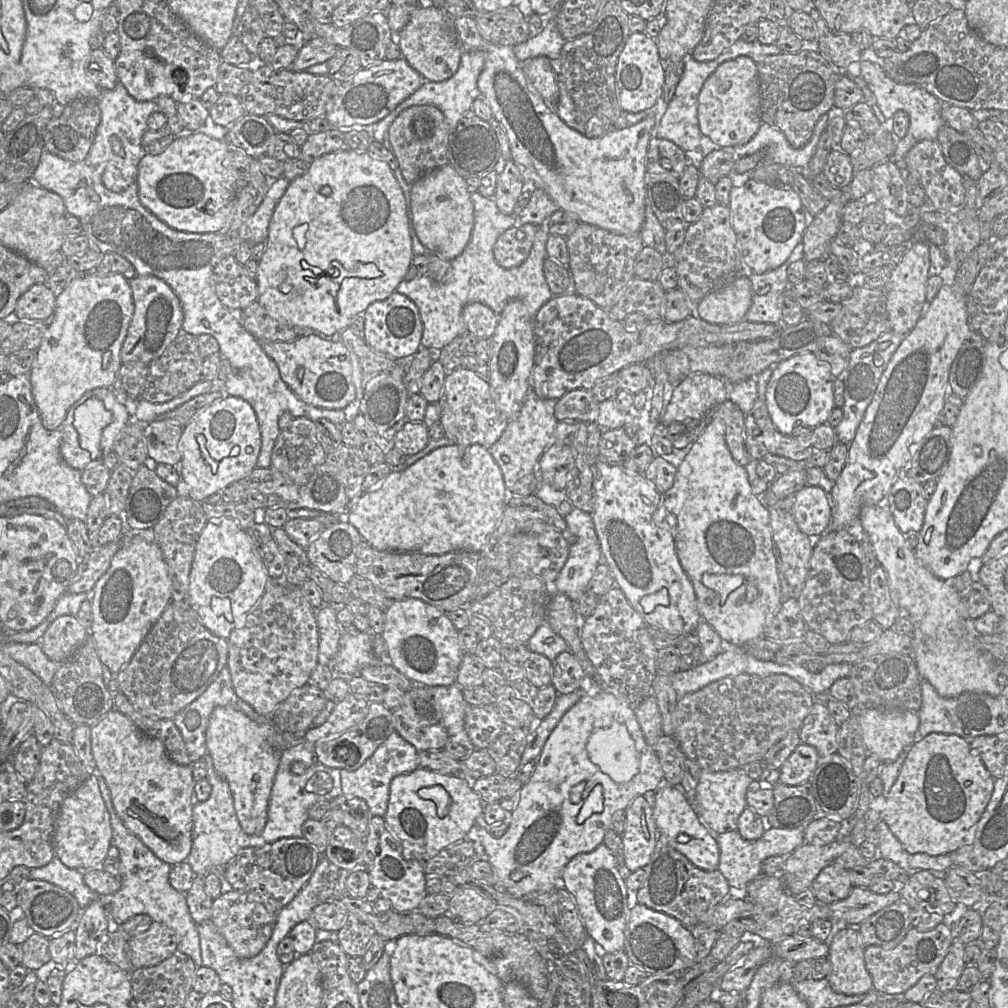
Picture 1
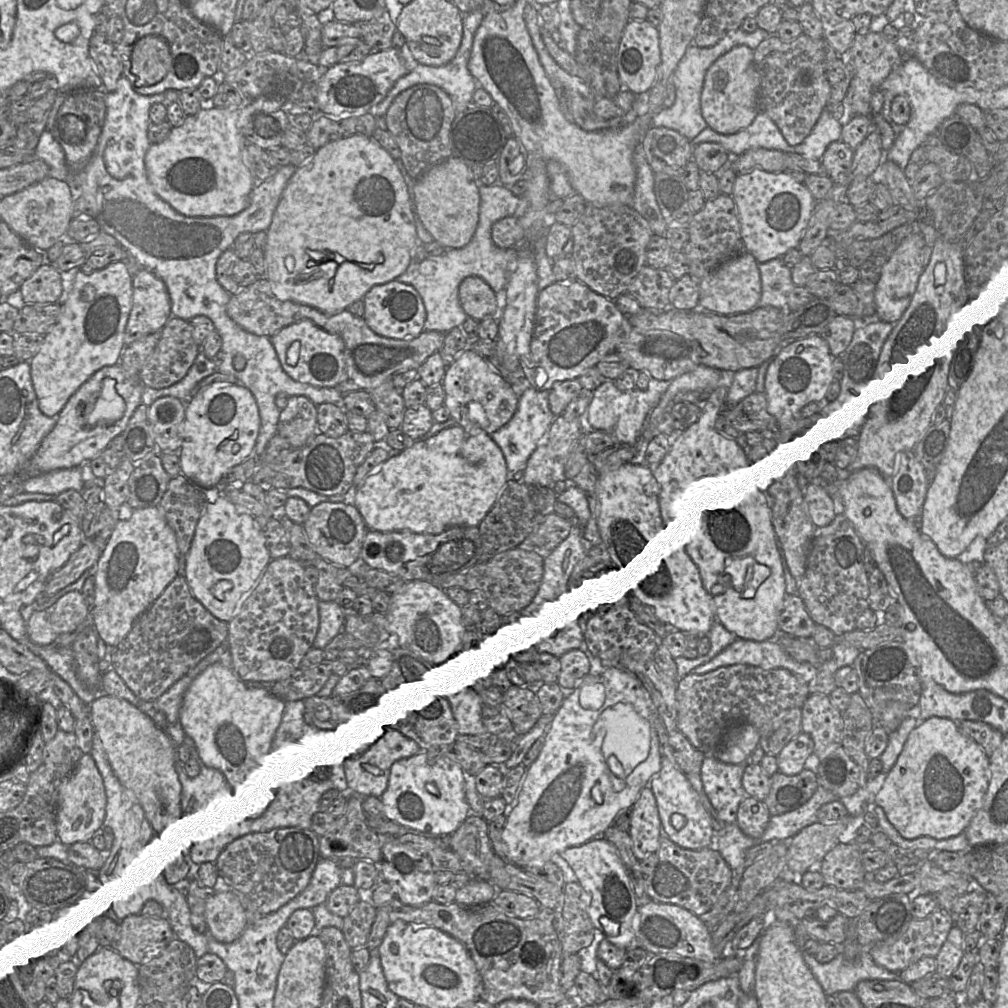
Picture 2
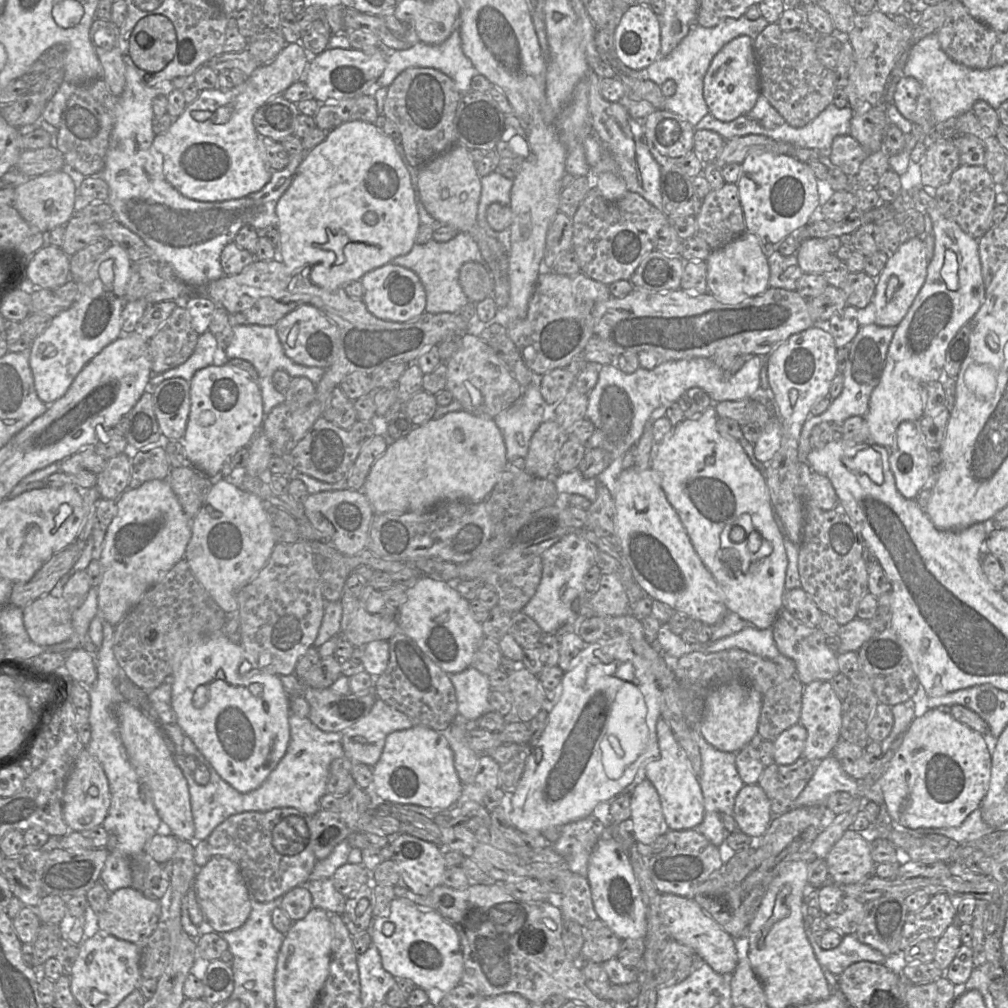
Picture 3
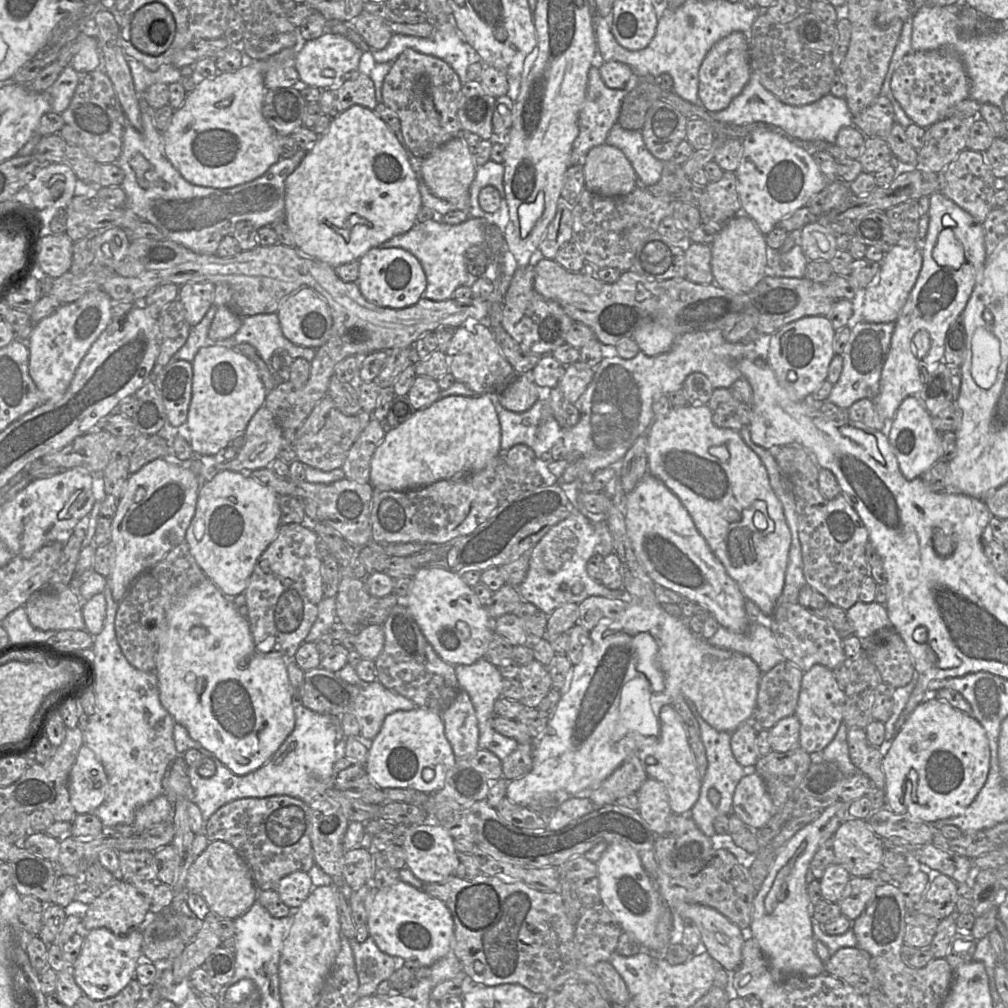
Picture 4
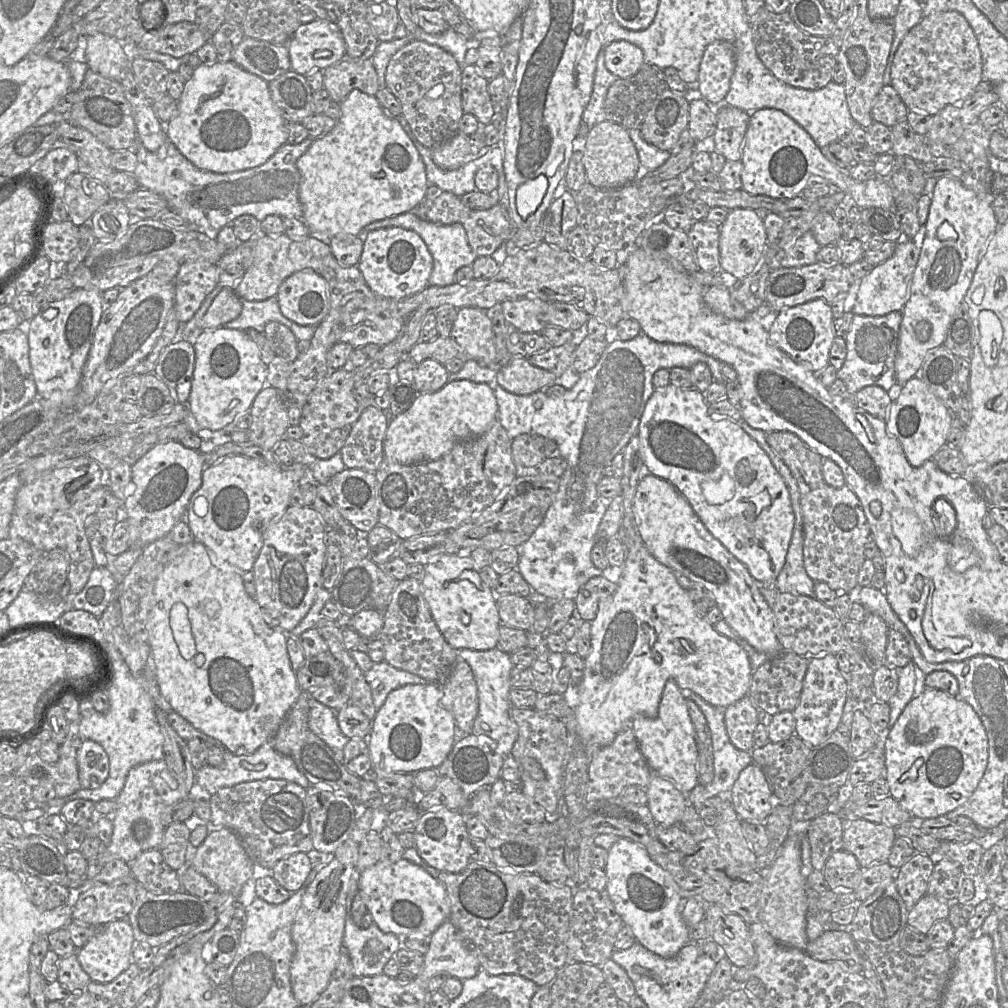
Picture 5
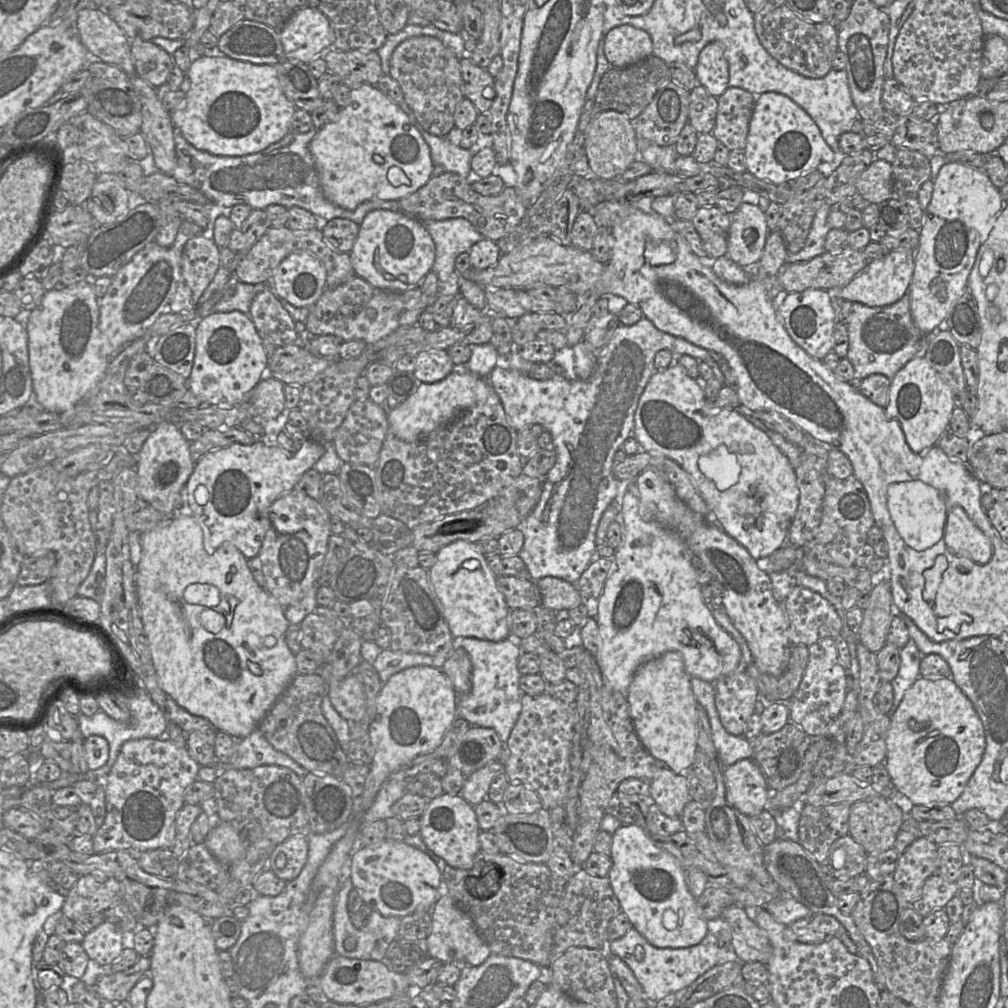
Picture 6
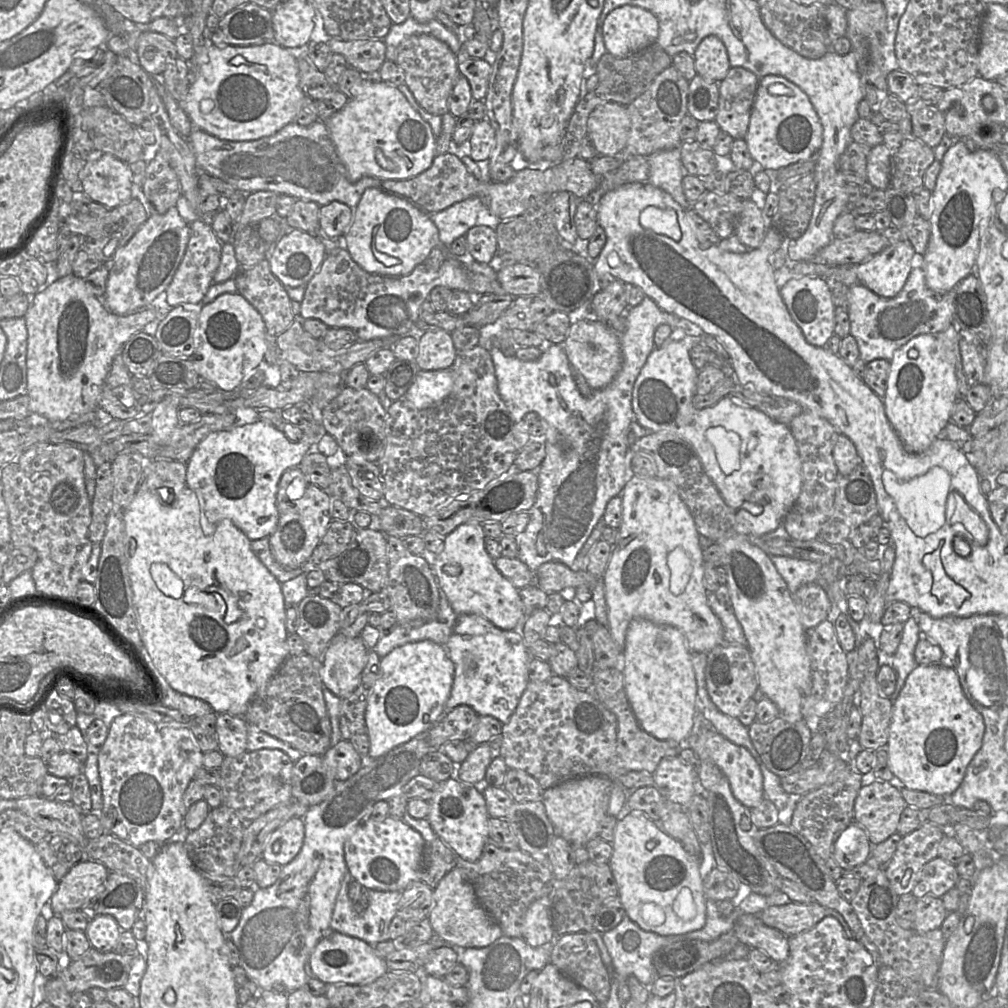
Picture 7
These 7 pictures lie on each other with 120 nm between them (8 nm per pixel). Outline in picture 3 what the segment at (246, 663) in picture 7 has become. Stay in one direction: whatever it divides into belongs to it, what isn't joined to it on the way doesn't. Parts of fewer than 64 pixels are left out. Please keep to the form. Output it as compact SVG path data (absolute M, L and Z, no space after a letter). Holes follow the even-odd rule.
M220 631L190 645L170 675L171 703L178 725L219 776L240 793L260 787L285 755L290 741L291 712L281 677L268 673L240 675L239 668L244 660L240 643Z

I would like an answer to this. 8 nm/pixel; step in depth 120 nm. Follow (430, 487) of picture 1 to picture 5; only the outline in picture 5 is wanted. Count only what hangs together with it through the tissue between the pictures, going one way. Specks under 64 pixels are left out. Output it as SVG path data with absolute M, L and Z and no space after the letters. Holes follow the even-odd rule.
M469 380L448 381L440 390L419 394L413 404L388 423L383 443L387 460L412 465L436 460L458 442L483 435L498 420L492 386Z

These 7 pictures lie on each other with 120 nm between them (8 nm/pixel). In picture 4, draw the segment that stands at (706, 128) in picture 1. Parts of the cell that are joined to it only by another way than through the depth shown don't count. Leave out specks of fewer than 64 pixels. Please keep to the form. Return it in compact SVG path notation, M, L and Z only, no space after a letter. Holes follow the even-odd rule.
M732 32L719 40L705 56L699 70L699 101L708 112L727 108L750 80L750 44L743 32Z

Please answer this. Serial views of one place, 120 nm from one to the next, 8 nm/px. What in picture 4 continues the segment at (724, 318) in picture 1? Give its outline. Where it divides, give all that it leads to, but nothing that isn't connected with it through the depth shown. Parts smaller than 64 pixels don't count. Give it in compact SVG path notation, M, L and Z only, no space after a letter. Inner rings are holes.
M740 213L727 221L711 244L711 269L714 283L733 293L747 293L765 277L767 270L767 243L755 222Z

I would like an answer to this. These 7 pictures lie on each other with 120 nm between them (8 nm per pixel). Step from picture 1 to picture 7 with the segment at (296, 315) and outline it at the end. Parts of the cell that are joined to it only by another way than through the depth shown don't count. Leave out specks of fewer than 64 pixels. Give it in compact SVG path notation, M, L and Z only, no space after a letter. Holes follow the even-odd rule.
M363 76L356 82L352 98L326 121L326 126L351 183L364 177L380 180L413 178L427 170L435 157L436 137L429 123L413 109L397 87L379 79Z

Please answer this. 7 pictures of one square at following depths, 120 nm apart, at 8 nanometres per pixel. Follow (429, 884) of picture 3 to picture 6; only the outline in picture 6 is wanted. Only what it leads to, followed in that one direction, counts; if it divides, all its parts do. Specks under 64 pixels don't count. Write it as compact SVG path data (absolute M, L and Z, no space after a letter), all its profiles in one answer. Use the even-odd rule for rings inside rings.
M442 793L431 799L420 815L419 834L423 842L430 851L451 867L470 869L480 850L481 830L475 808L476 806L468 803L461 795Z

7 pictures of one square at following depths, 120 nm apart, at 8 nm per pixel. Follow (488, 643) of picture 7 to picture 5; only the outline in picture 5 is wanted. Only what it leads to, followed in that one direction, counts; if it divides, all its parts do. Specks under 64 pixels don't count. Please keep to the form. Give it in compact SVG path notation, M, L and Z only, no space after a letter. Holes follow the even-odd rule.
M496 646L486 651L462 649L458 651L458 655L470 666L477 684L478 714L473 724L472 733L492 738L497 743L499 753L503 757L512 755L512 749L518 739L518 727L511 716L513 707L509 699L512 689L510 672L513 668L510 654Z

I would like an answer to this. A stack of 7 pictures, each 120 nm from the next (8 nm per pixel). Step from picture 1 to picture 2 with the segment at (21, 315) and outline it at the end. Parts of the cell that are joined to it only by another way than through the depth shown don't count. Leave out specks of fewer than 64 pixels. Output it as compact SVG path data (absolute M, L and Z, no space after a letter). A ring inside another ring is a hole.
M46 261L25 280L20 290L25 304L55 303L64 300L62 287L61 273Z

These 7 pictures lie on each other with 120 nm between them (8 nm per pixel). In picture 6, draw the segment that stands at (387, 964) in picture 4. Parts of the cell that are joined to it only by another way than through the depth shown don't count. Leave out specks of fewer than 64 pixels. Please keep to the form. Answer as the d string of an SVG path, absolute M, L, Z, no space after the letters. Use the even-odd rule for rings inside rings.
M349 877L345 880L337 896L333 916L335 953L360 960L384 961L390 945L399 933L401 918L396 916L385 917L377 910L372 910L366 925L362 928L356 928L351 921L351 914L347 906L349 894L353 889L354 885Z

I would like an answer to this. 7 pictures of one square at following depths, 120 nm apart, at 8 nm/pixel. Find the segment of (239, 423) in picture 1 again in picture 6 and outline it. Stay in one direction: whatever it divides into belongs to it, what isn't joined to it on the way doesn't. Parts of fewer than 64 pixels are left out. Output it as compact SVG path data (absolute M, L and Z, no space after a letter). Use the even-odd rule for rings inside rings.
M237 310L231 312L212 312L197 323L195 357L191 374L188 379L188 389L203 403L217 405L222 408L231 408L240 404L244 396L252 392L257 384L261 381L261 375L266 368L268 368L268 356L263 346L262 337L257 331L249 314Z

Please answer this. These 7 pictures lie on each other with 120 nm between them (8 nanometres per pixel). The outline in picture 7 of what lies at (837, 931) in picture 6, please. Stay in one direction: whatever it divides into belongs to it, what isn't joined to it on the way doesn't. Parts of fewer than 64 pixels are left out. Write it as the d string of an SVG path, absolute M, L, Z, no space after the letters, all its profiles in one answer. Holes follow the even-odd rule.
M791 901L783 905L770 906L757 916L766 926L777 929L787 937L805 932L814 927L823 918L832 916L839 921L845 936L852 938L851 930L842 915L817 903Z

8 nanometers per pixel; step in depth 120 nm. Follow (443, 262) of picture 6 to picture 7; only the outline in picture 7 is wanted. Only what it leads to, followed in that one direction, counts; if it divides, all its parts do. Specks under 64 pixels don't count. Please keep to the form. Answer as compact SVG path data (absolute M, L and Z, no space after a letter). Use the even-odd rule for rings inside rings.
M471 197L436 213L430 218L436 225L443 247L449 248L454 240L465 237L472 227L478 225L479 211L485 208L478 197Z

